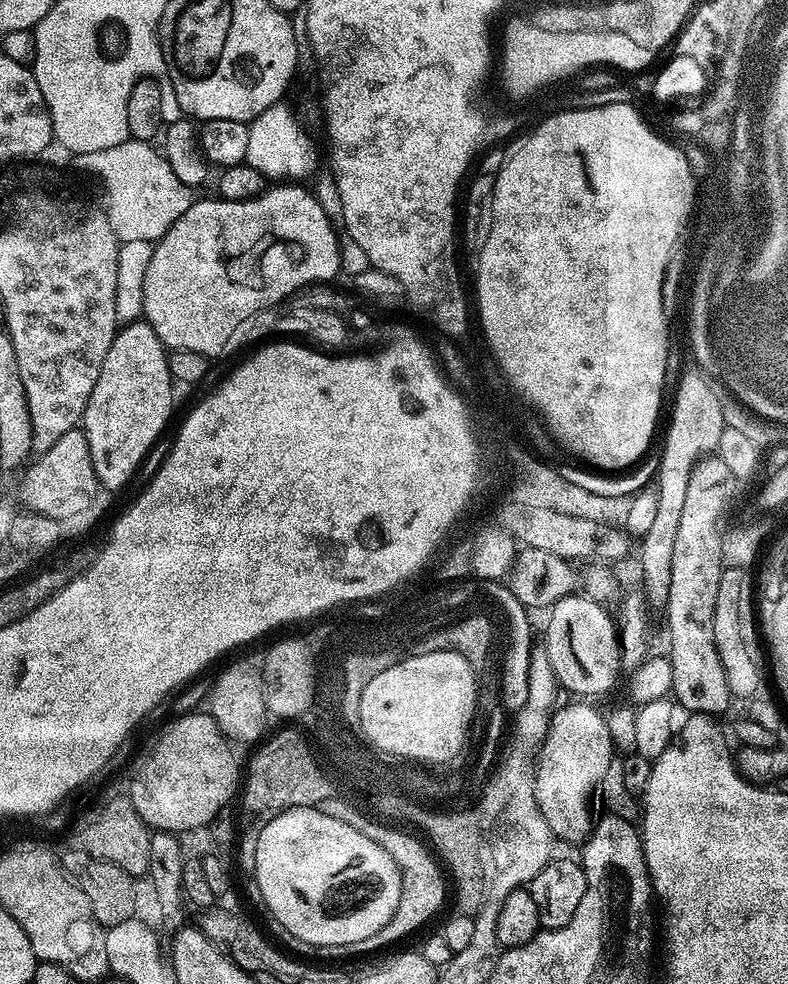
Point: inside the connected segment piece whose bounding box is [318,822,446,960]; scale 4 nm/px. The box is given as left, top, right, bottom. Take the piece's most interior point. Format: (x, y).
(422, 887)

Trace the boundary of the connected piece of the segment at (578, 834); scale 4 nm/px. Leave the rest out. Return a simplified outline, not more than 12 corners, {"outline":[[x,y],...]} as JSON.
{"outline":[[588,702],[559,707],[536,765],[557,841],[583,845],[614,749]]}

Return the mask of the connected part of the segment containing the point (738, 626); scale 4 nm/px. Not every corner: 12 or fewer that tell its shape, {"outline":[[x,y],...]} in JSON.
{"outline":[[725,567],[714,642],[736,698],[762,682],[747,568]]}

